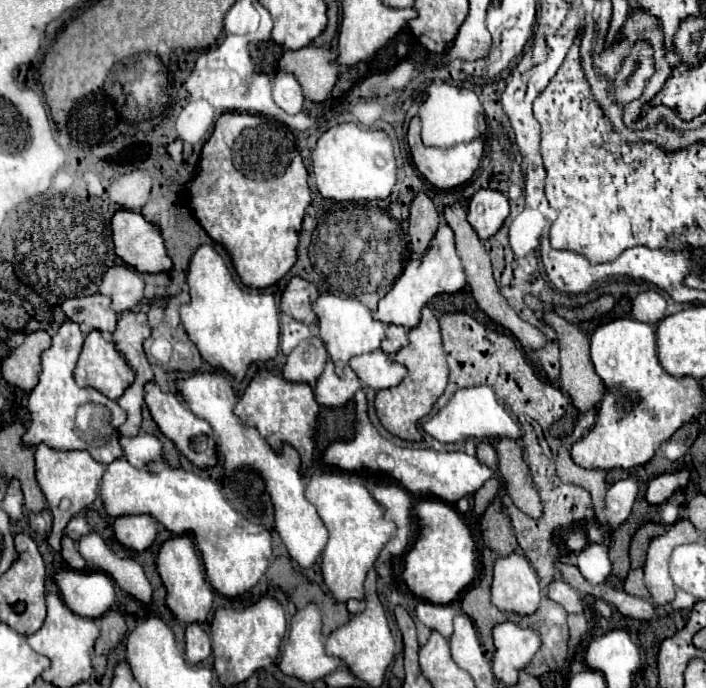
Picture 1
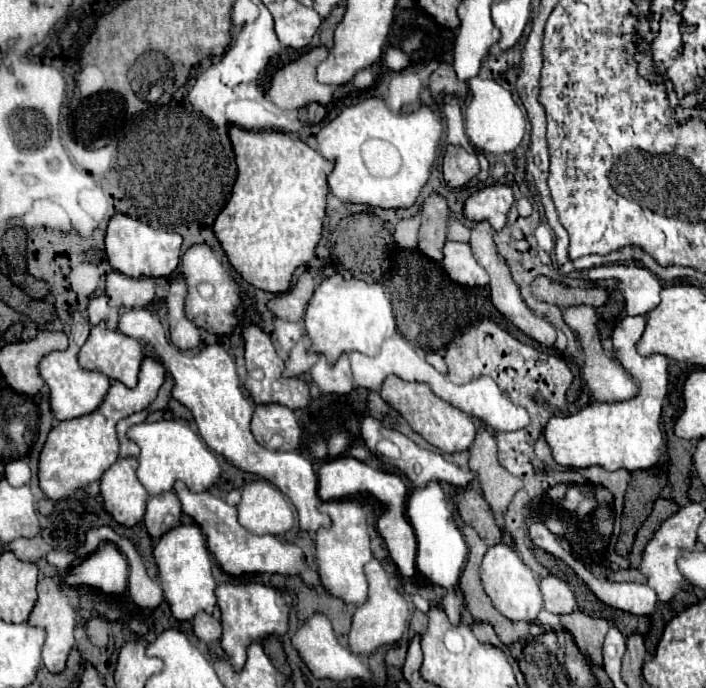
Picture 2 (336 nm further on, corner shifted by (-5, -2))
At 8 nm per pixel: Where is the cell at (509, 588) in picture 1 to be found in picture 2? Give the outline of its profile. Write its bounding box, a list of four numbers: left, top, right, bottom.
[481,544,543,622]

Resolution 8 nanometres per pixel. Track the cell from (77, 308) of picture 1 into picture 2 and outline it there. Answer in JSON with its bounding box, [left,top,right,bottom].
[89,294,119,330]

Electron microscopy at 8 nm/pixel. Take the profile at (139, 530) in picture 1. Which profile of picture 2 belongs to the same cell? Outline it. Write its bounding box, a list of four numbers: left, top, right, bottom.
[145,492,181,538]

